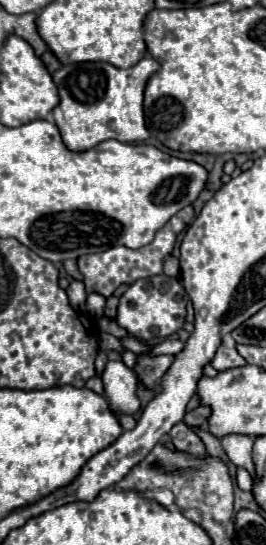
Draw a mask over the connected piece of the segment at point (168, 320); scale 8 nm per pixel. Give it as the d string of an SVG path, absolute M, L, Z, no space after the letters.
M154 275L154 277L138 279L120 297L116 321L136 339L142 339L142 341L166 339L174 335L178 329L182 329L184 319L186 319L186 303L188 303L188 295L178 279L168 277L168 275Z

